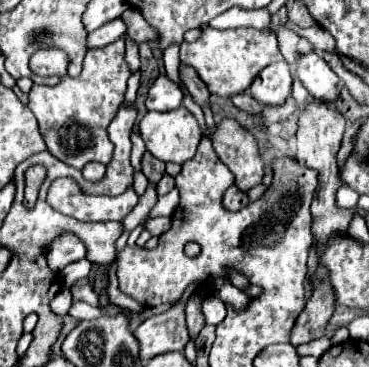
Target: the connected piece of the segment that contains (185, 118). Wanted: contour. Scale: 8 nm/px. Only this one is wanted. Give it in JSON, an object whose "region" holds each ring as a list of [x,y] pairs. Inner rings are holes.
{"region":[[[185,107],[173,109],[173,111],[165,111],[165,113],[147,113],[141,121],[139,121],[139,133],[145,141],[147,151],[153,157],[159,157],[161,161],[173,161],[173,163],[185,163],[187,159],[191,159],[197,151],[197,145],[201,141],[201,129],[197,119],[193,117],[193,113]]]}

